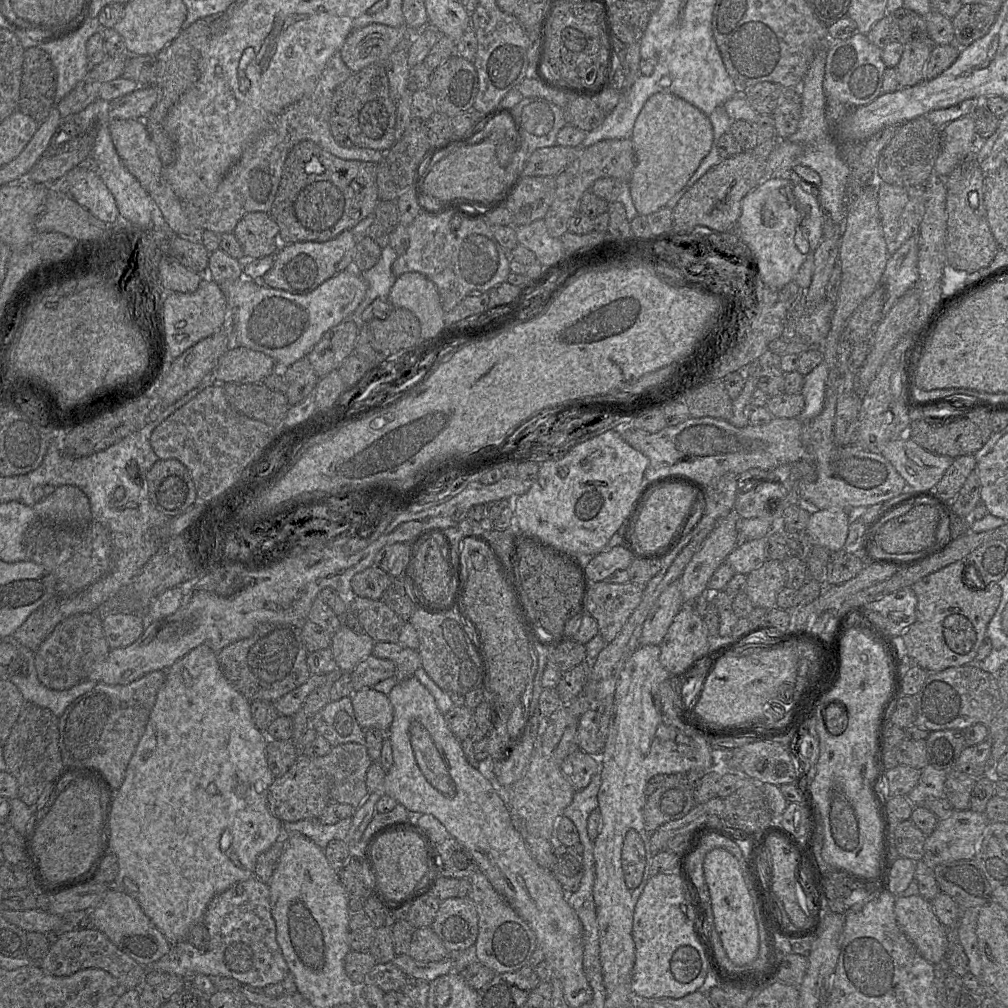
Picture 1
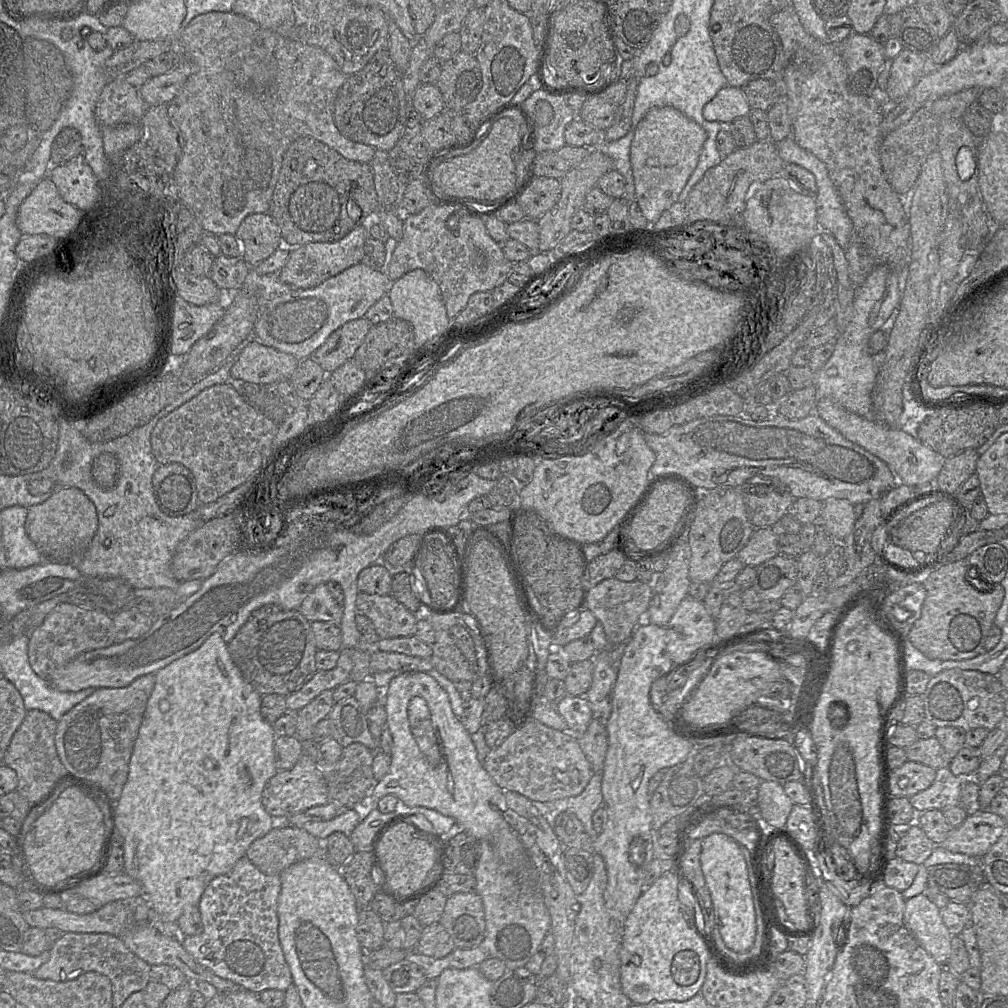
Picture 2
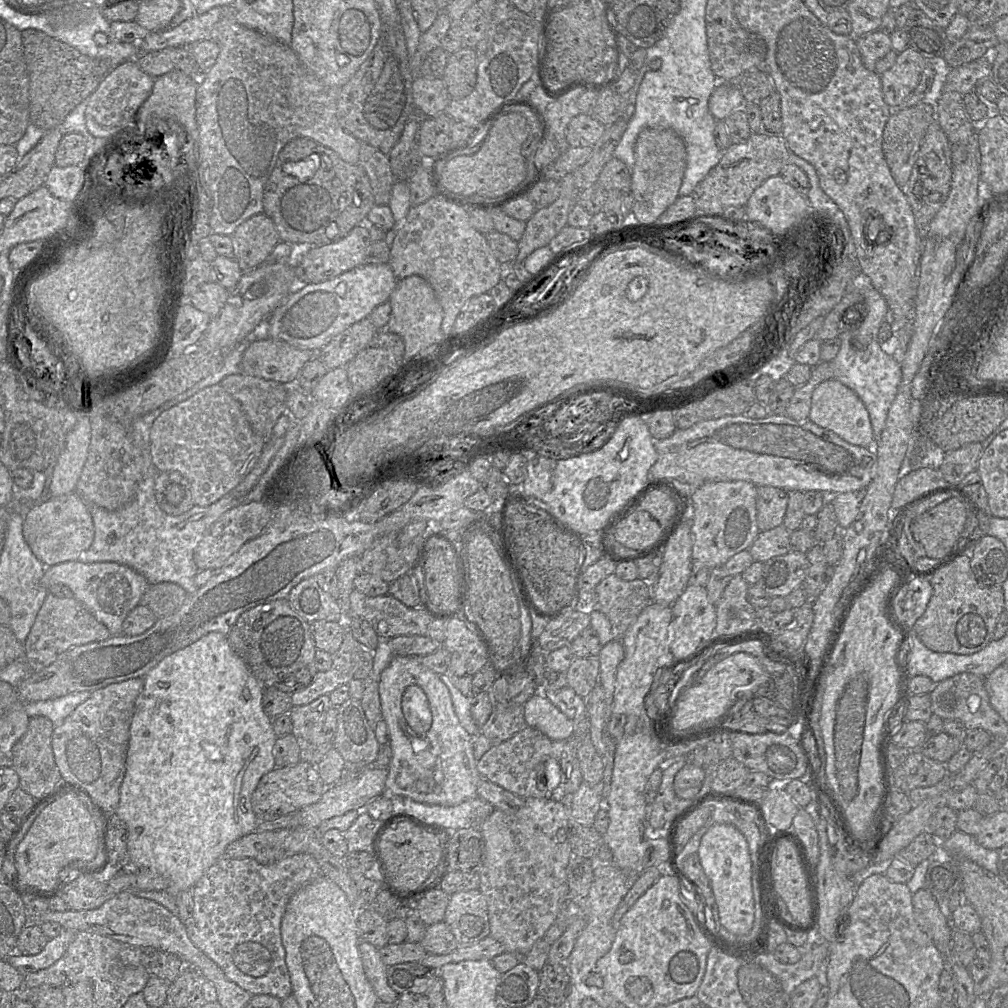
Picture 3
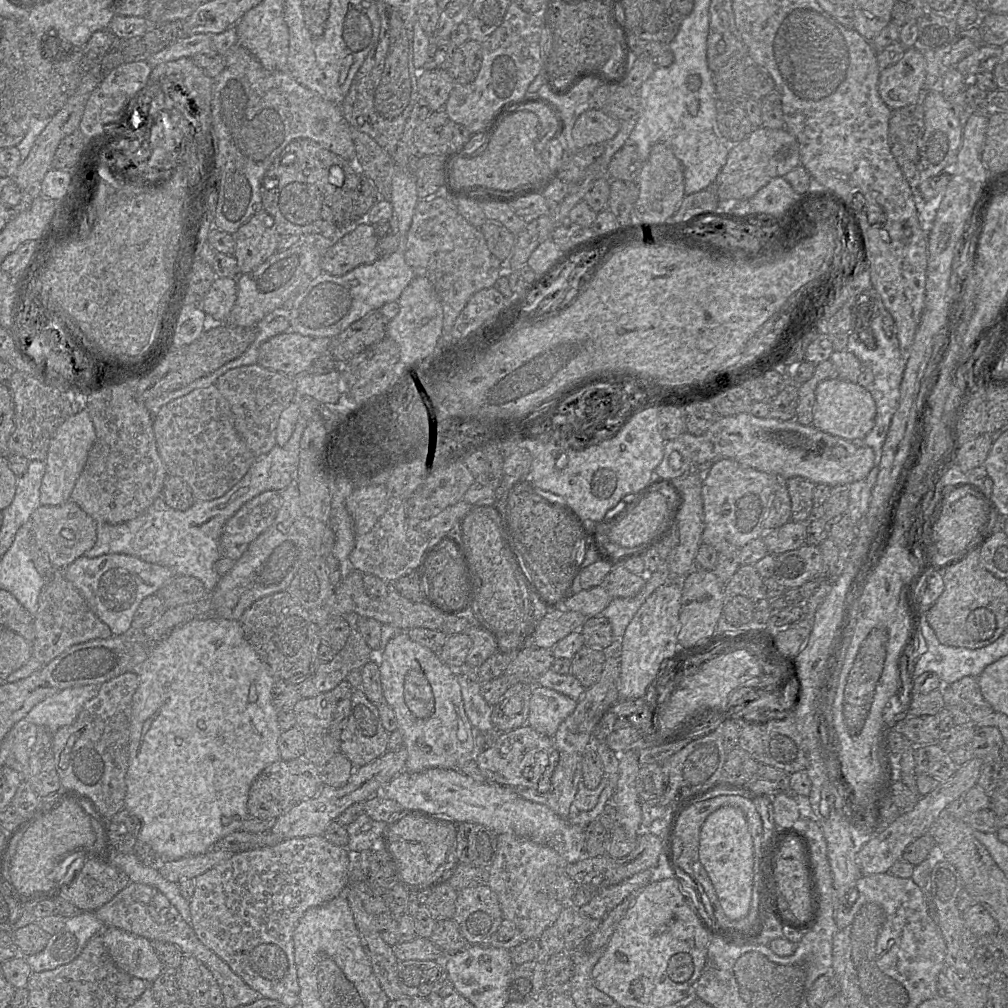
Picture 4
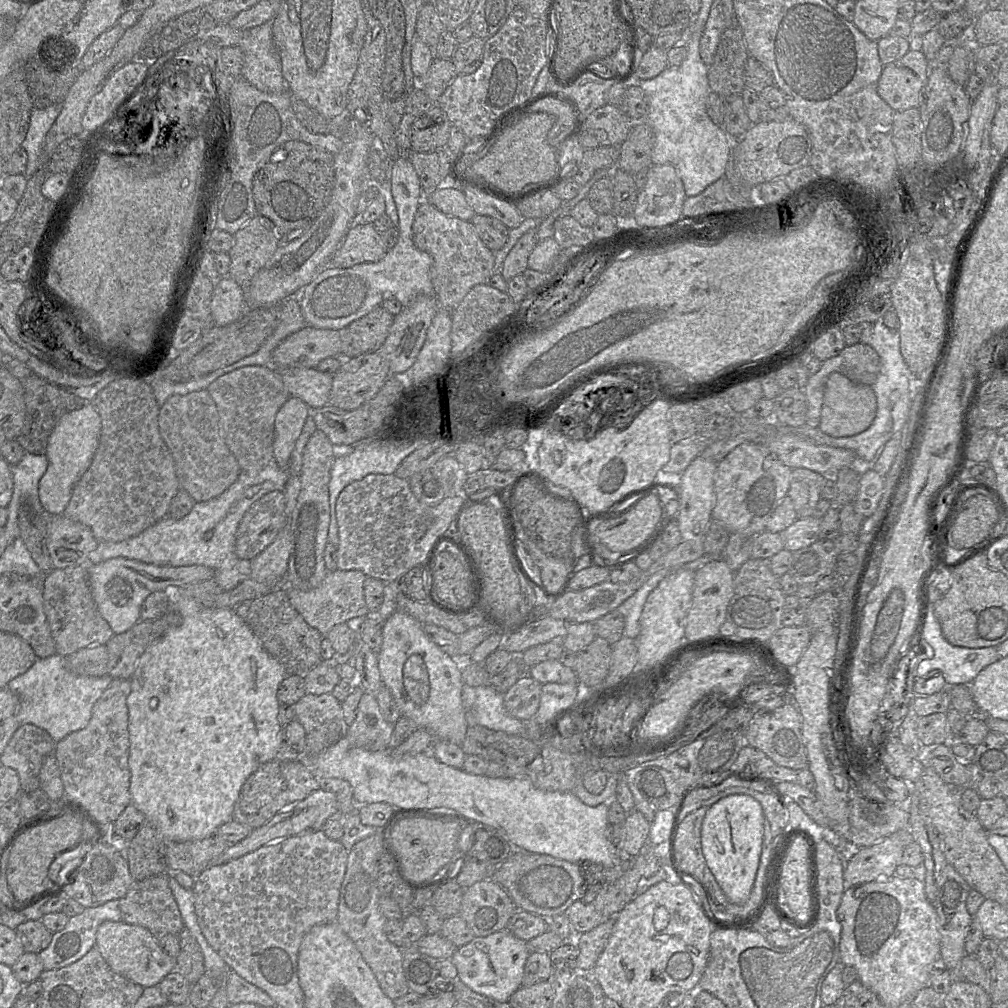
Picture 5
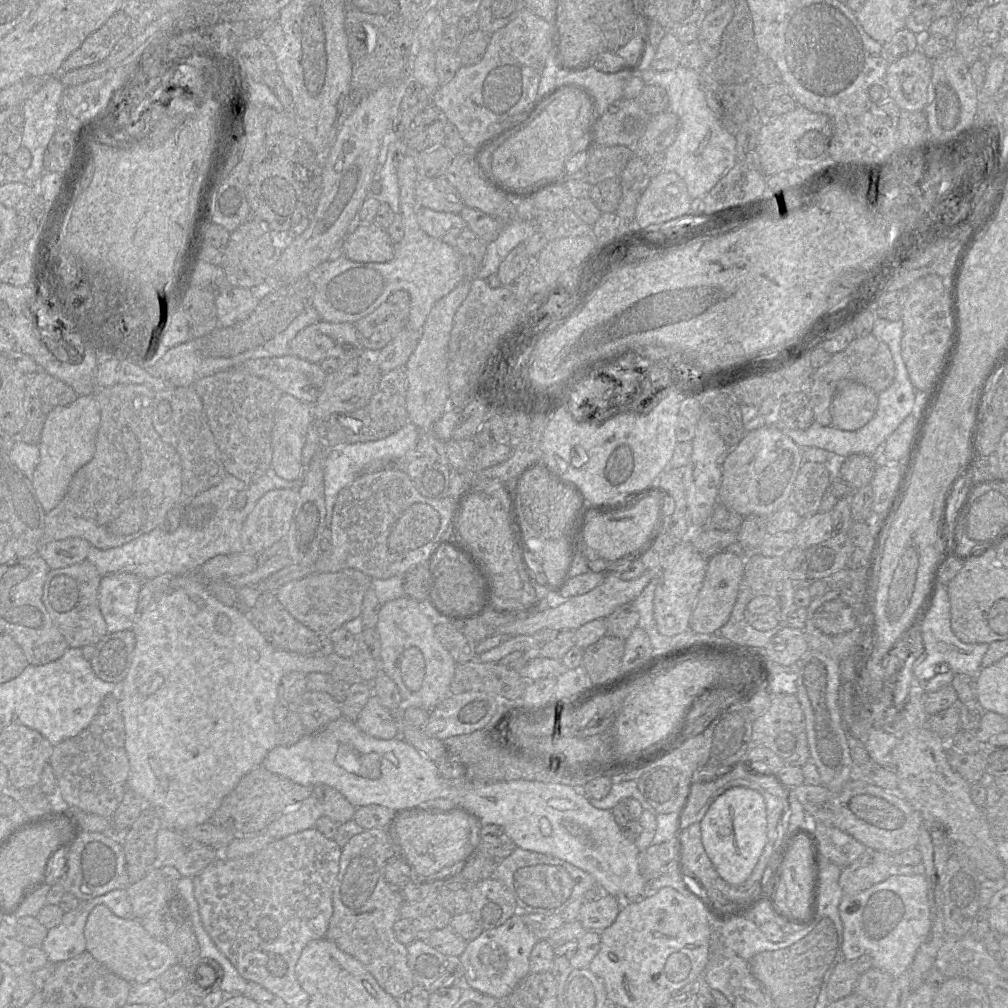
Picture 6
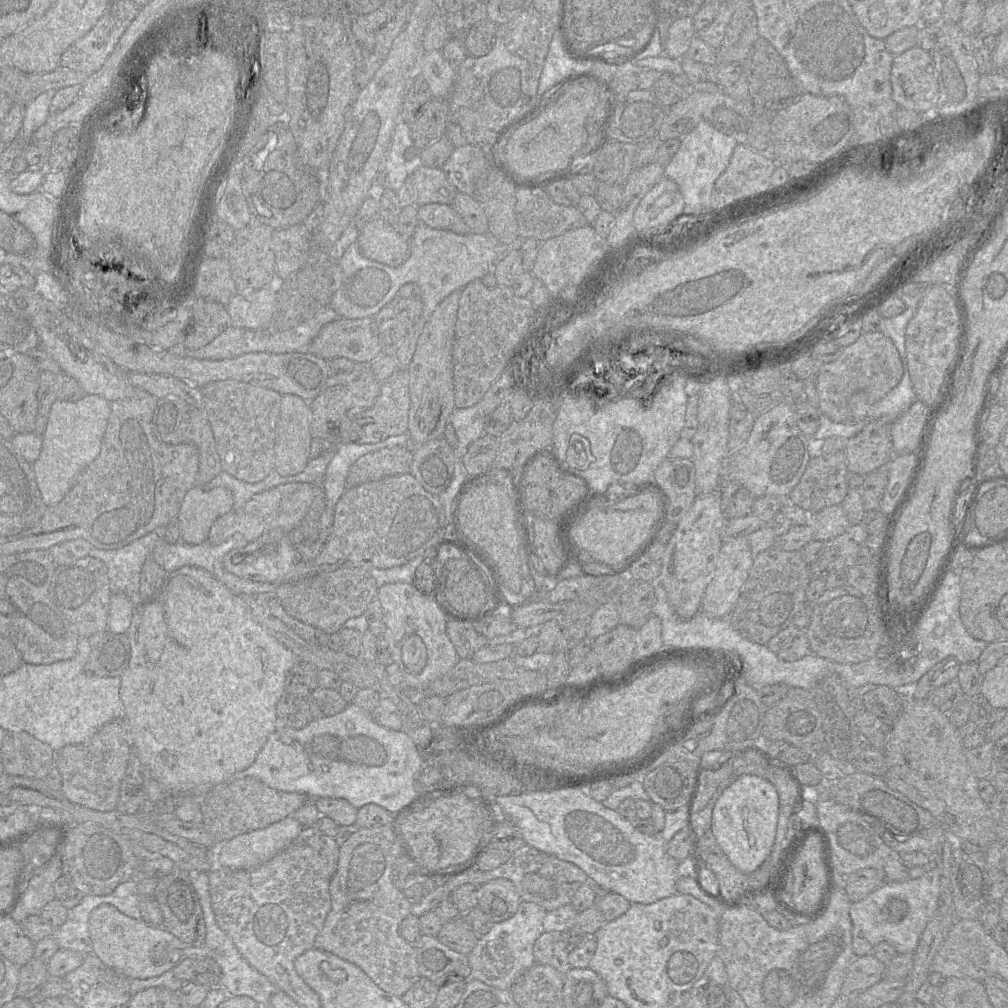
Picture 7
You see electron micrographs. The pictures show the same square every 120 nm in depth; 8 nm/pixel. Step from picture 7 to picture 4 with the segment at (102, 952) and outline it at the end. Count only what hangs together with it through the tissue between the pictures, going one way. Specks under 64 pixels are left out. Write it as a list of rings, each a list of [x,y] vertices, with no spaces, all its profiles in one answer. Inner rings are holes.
[[[105,927],[103,945],[122,971],[152,983],[164,970],[151,941],[116,927]]]

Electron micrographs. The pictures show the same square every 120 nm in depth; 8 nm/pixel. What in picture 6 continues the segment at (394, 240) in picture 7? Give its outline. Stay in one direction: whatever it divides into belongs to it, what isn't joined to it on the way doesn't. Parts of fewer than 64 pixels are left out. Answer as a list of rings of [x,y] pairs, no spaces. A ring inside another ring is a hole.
[[[362,224],[342,242],[342,254],[354,262],[384,263],[394,256],[395,244],[387,229],[377,224]]]

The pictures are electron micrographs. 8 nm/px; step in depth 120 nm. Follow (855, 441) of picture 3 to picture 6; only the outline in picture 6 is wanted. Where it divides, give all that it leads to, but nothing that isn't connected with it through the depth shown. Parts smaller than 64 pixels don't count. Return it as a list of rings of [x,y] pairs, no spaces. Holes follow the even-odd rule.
[[[839,380],[830,404],[831,426],[845,431],[860,429],[873,417],[877,397],[877,393],[861,383]]]

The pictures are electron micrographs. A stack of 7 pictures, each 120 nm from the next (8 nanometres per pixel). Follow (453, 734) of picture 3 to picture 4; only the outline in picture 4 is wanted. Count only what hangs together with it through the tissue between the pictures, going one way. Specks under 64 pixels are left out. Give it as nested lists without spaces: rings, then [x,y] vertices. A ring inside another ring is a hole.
[[[398,632],[383,650],[379,672],[384,700],[396,715],[397,729],[402,734],[403,747],[408,754],[402,772],[416,773],[430,768],[456,769],[461,758],[474,755],[474,727],[464,710],[456,671],[443,663],[438,653],[411,640],[407,632]]]

